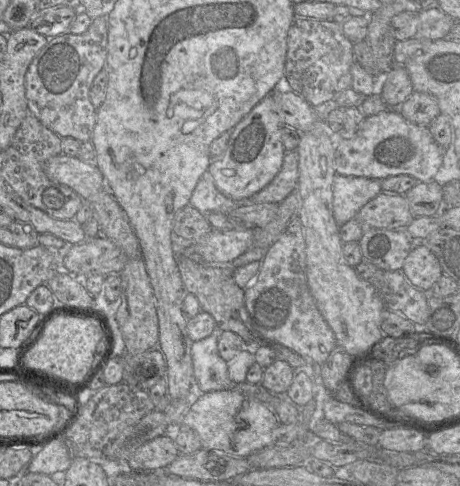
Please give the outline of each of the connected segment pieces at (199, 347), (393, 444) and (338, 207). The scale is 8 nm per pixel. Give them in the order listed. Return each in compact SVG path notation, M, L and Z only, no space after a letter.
M219 331L210 336L193 342L191 357L195 377L195 391L206 393L232 388L229 378L228 363L218 351Z
M390 427L381 430L378 448L396 452L417 452L426 449L426 436L414 429Z
M336 174L333 181L333 215L339 227L355 218L369 201L382 192L381 179Z

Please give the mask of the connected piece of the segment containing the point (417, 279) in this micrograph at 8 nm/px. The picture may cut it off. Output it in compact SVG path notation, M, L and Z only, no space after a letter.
M416 244L404 261L402 272L416 288L426 292L443 275L435 255L424 245Z

